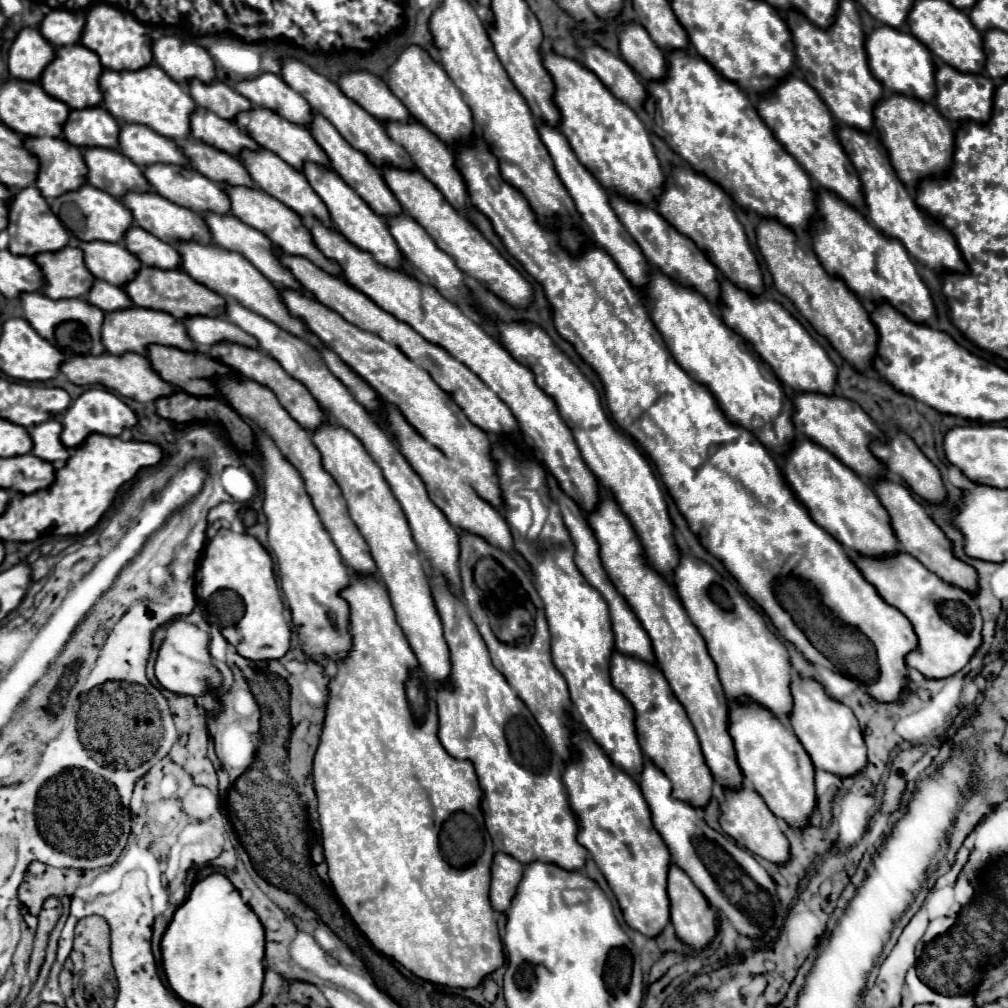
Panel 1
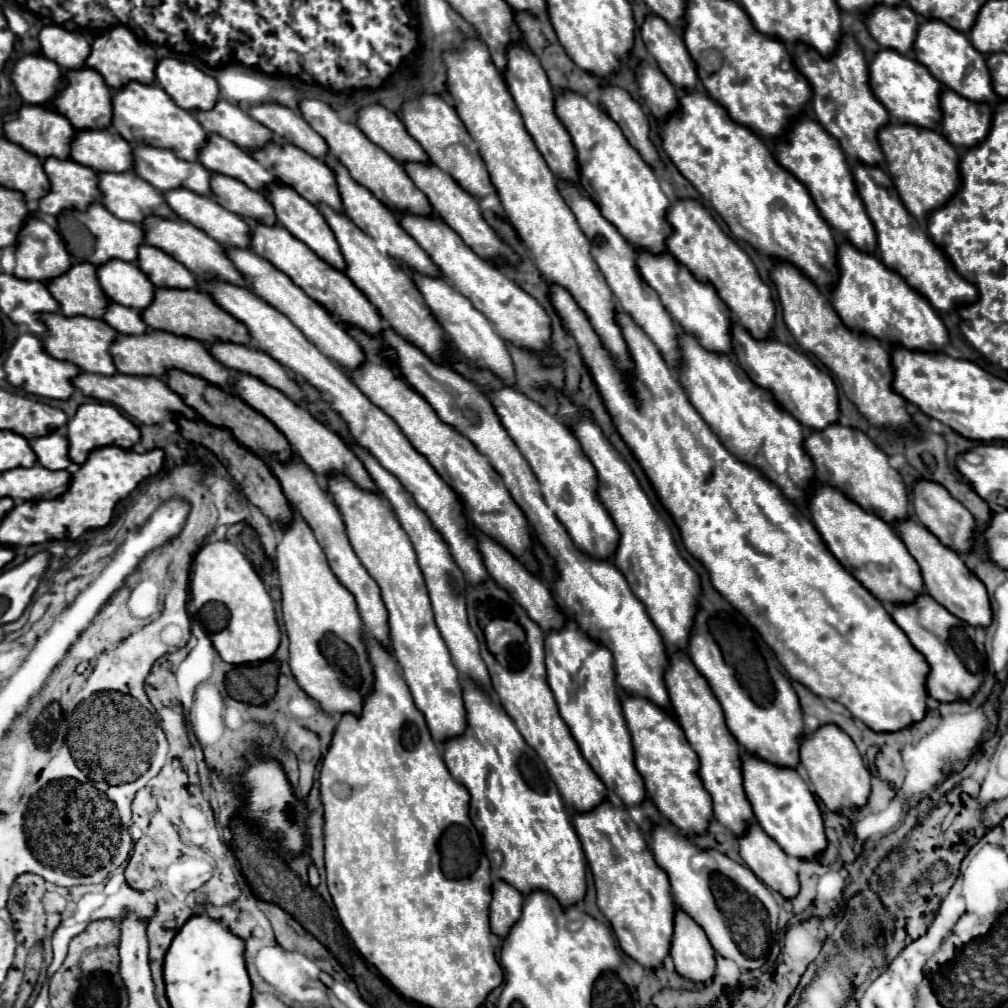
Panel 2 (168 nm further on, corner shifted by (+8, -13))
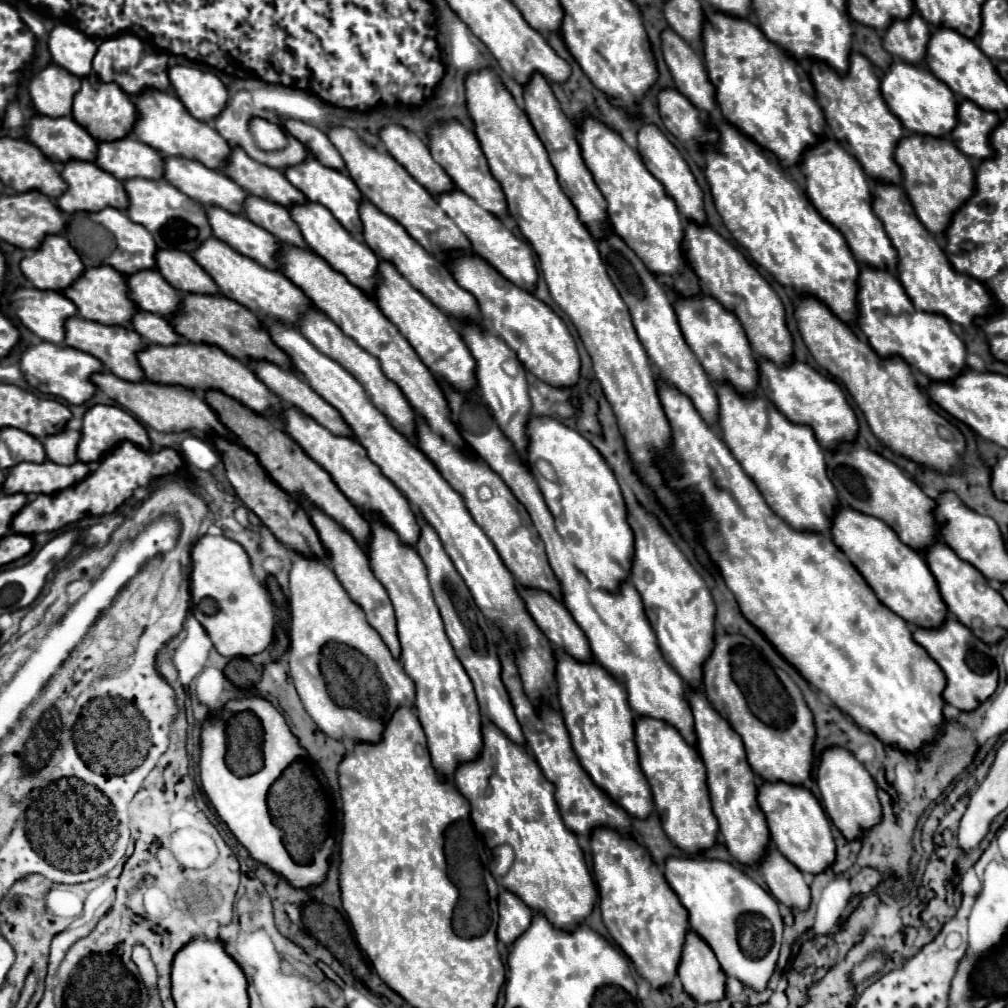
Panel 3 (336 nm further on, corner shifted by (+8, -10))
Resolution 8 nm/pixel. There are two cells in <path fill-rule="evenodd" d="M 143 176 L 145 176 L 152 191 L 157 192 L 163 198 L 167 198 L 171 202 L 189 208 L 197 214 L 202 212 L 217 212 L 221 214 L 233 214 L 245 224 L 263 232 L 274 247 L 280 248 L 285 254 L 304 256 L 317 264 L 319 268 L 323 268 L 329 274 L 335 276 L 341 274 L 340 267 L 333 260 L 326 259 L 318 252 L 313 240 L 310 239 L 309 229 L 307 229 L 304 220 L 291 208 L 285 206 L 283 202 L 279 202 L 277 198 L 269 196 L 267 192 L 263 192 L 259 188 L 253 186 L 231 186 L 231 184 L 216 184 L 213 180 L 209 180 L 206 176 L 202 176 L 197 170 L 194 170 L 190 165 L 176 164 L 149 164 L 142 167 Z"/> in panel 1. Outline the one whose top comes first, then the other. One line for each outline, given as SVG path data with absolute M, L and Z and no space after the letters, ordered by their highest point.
M156 162L156 164L144 166L142 169L143 176L145 176L152 191L178 204L178 206L189 208L189 210L193 210L197 214L202 214L202 212L230 213L229 197L223 191L222 185L216 184L206 176L202 176L190 165L162 164L161 162Z
M222 184L223 191L229 197L230 214L249 224L249 226L263 232L274 247L280 248L285 254L304 256L308 260L311 260L314 264L317 264L319 268L323 268L329 274L335 276L341 274L340 267L337 263L333 263L333 260L326 259L322 256L321 252L318 252L313 240L310 239L309 229L307 229L304 220L296 212L293 212L291 208L285 206L283 202L279 202L277 198L269 196L267 192L263 192L259 188L253 186L231 186L231 184Z

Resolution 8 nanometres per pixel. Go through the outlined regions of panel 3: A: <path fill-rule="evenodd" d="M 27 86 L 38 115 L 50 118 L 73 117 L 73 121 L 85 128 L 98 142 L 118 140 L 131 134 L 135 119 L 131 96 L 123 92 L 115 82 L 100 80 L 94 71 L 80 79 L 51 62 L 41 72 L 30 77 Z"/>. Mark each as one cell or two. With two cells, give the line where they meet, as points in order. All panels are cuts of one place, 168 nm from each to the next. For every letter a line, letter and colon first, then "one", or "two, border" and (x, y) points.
A: two, border (80, 79), (79, 89), (70, 99), (70, 115)

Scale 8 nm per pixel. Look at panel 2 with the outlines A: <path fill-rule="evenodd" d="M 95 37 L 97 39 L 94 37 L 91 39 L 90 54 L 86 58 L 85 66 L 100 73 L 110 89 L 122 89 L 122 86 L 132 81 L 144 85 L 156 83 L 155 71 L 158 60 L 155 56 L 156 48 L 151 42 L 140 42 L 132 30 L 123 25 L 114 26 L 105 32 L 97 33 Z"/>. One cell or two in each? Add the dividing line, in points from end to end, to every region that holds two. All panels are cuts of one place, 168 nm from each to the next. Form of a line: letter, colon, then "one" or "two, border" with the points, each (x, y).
A: one

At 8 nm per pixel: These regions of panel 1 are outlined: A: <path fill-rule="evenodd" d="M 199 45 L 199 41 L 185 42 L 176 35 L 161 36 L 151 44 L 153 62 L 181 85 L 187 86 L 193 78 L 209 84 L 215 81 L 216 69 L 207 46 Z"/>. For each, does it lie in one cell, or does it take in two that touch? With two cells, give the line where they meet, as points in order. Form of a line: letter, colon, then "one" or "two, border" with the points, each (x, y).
A: one

